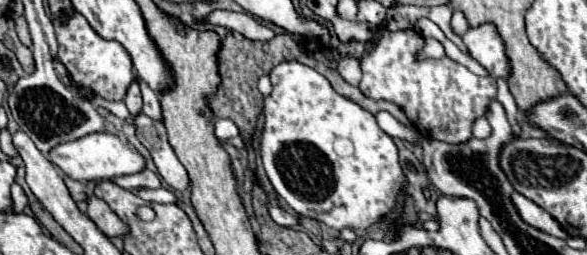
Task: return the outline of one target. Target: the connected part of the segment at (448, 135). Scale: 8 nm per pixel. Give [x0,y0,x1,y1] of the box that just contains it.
[337,30,497,144]

